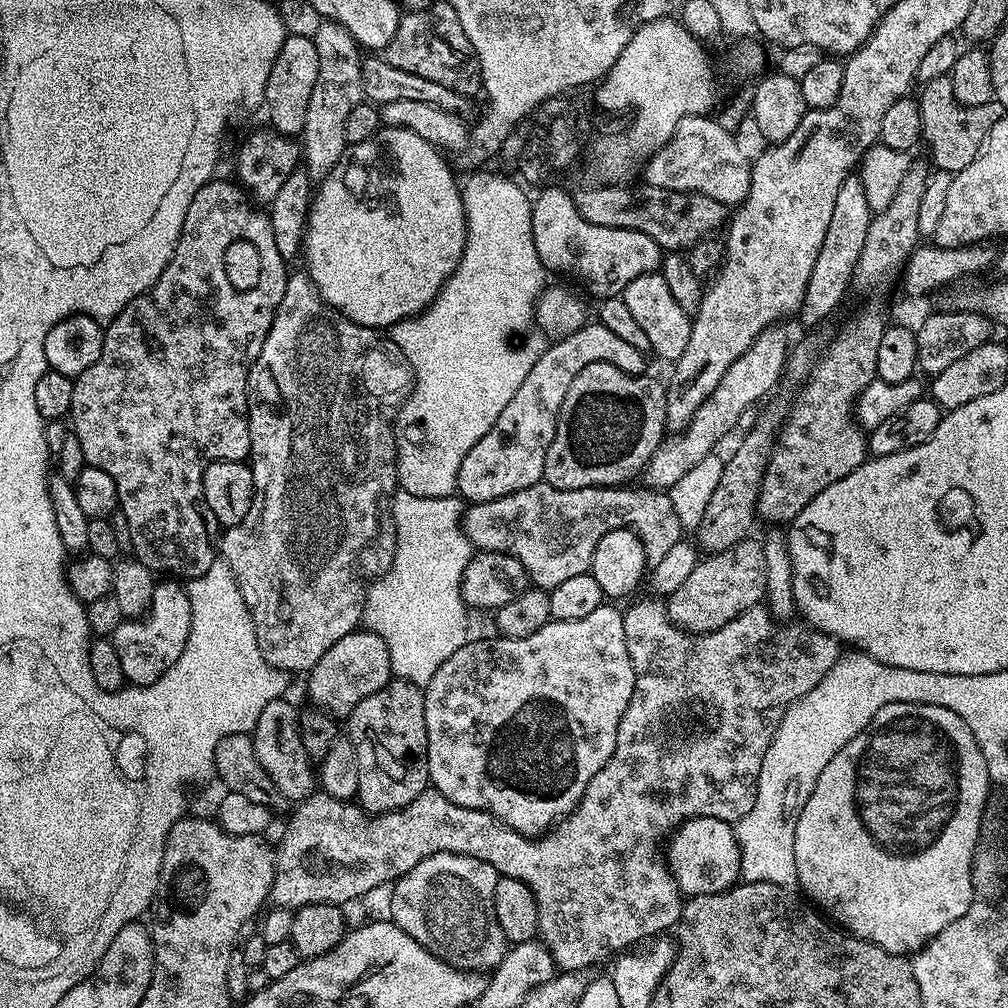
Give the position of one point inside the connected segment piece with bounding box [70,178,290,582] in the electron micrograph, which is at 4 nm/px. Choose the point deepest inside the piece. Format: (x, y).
(168, 396)

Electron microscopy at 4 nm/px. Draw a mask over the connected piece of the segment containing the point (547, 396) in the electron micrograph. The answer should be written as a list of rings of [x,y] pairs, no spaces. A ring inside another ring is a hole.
[[[598,322],[583,324],[574,334],[549,343],[538,362],[534,362],[534,370],[526,374],[526,382],[522,382],[514,398],[506,402],[506,410],[498,414],[498,422],[494,422],[474,450],[462,458],[456,492],[471,505],[500,499],[543,481],[546,450],[550,450],[550,442],[554,442],[556,419],[566,390],[570,390],[570,382],[574,382],[590,362],[610,362],[610,366],[618,366],[618,370],[626,370],[626,374],[642,376],[646,372],[644,360],[645,353],[634,350],[630,342],[618,338],[614,330]]]

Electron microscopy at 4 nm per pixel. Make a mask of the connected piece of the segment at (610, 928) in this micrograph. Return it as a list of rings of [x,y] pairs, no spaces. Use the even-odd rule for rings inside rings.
[[[651,598],[652,600],[640,600],[632,609],[626,612],[626,646],[630,650],[630,658],[634,666],[634,694],[618,722],[616,731],[616,745],[614,754],[594,778],[590,778],[590,786],[586,786],[584,796],[576,803],[573,812],[569,812],[563,820],[559,821],[551,830],[543,833],[539,838],[524,836],[520,832],[515,832],[513,828],[507,828],[498,818],[491,816],[489,812],[474,810],[473,808],[463,808],[450,798],[446,798],[441,792],[429,786],[425,788],[410,806],[400,808],[397,812],[382,812],[379,814],[369,814],[356,802],[345,802],[338,798],[330,798],[322,790],[317,790],[312,795],[295,805],[292,818],[288,822],[288,829],[284,832],[284,837],[280,840],[280,848],[275,849],[276,853],[276,873],[272,883],[271,903],[278,908],[298,909],[307,904],[339,904],[348,906],[351,900],[359,901],[367,892],[374,890],[374,886],[392,884],[405,876],[418,862],[425,860],[427,856],[432,856],[441,846],[450,846],[451,851],[460,852],[470,858],[478,858],[490,866],[500,876],[518,878],[518,882],[526,882],[534,894],[534,902],[538,902],[538,936],[544,947],[553,958],[557,969],[565,972],[579,972],[591,969],[591,964],[596,964],[599,960],[607,961],[617,954],[636,946],[639,940],[644,940],[647,936],[656,936],[659,932],[675,929],[680,922],[680,912],[684,909],[684,900],[678,882],[672,877],[672,871],[668,868],[665,857],[660,856],[656,851],[661,851],[666,837],[677,826],[690,818],[722,818],[729,822],[741,820],[750,810],[754,810],[754,798],[756,797],[756,787],[758,777],[762,770],[762,758],[766,758],[766,750],[786,714],[786,710],[795,700],[802,698],[818,682],[822,682],[824,675],[834,666],[834,662],[842,655],[841,641],[835,640],[833,636],[818,631],[807,622],[789,623],[781,626],[771,612],[763,603],[755,604],[750,610],[746,610],[738,618],[726,622],[713,632],[685,632],[683,628],[676,627],[666,615],[666,604],[663,599]]]

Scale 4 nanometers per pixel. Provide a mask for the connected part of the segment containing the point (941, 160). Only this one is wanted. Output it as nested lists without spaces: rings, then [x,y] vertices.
[[[925,80],[924,89],[918,93],[920,113],[922,114],[922,140],[932,151],[931,163],[941,172],[958,173],[966,170],[970,162],[980,152],[984,139],[990,134],[994,122],[998,122],[1006,114],[1006,109],[994,98],[990,102],[982,102],[978,106],[957,104],[951,95],[936,96],[937,81]]]

